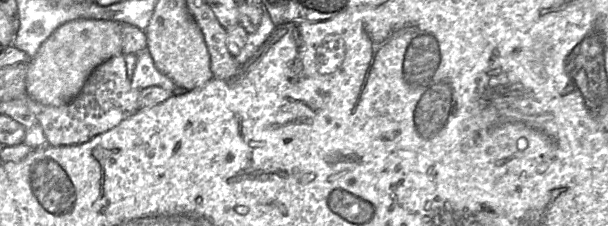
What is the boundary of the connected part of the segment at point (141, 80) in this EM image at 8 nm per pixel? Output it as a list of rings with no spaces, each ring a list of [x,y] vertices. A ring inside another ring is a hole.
[[[148,47],[139,52],[136,56],[136,67],[131,81],[133,88],[143,90],[151,86],[159,86],[172,92],[174,95],[189,92],[178,88],[170,78],[156,68]]]

